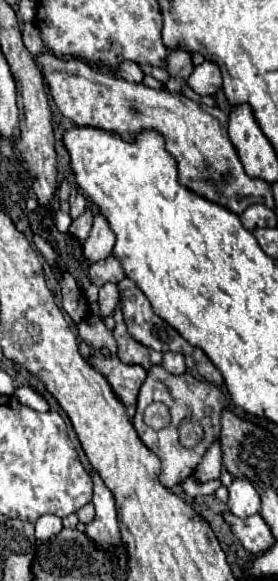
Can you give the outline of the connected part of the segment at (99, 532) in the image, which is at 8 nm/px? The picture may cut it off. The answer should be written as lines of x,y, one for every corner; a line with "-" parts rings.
91,472
93,480
93,504
95,504
95,518
87,524
87,534
103,548
111,548
119,544
119,522
115,512
115,498
111,490
101,482
101,478

